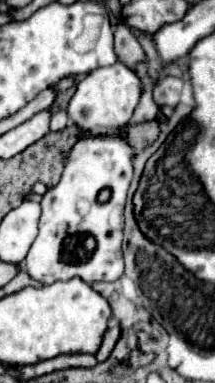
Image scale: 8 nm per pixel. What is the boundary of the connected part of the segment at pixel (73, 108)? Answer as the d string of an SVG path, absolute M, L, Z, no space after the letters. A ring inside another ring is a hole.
M117 61L115 65L99 67L91 71L77 85L77 91L69 101L67 113L77 127L91 131L91 133L117 129L117 127L123 127L131 119L135 107L139 105L141 93L143 93L143 87L141 87L141 79L137 77L137 73Z

